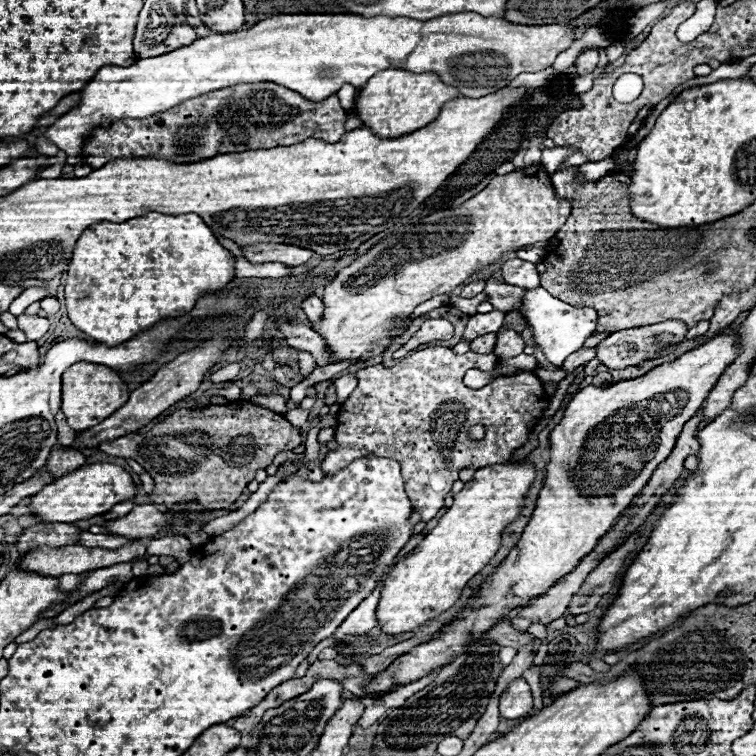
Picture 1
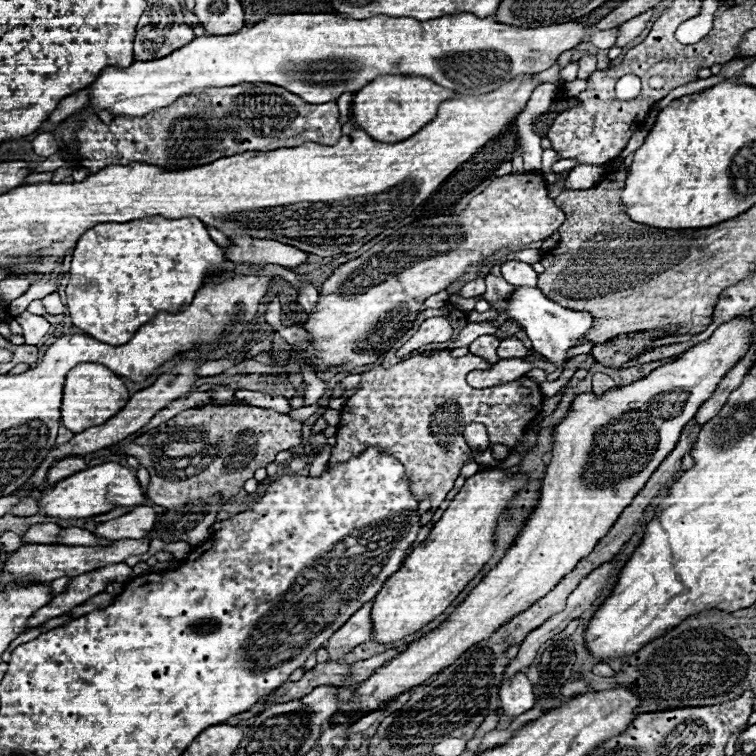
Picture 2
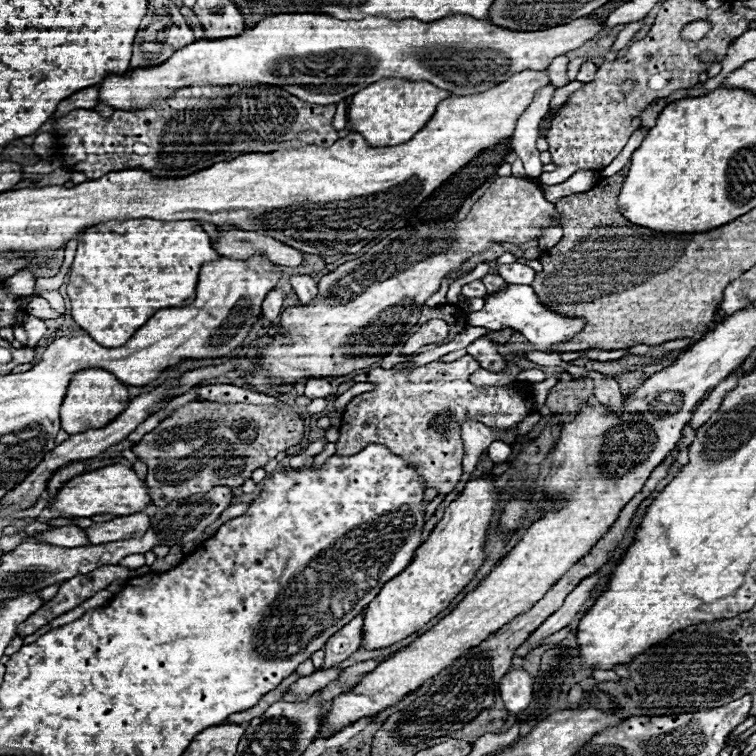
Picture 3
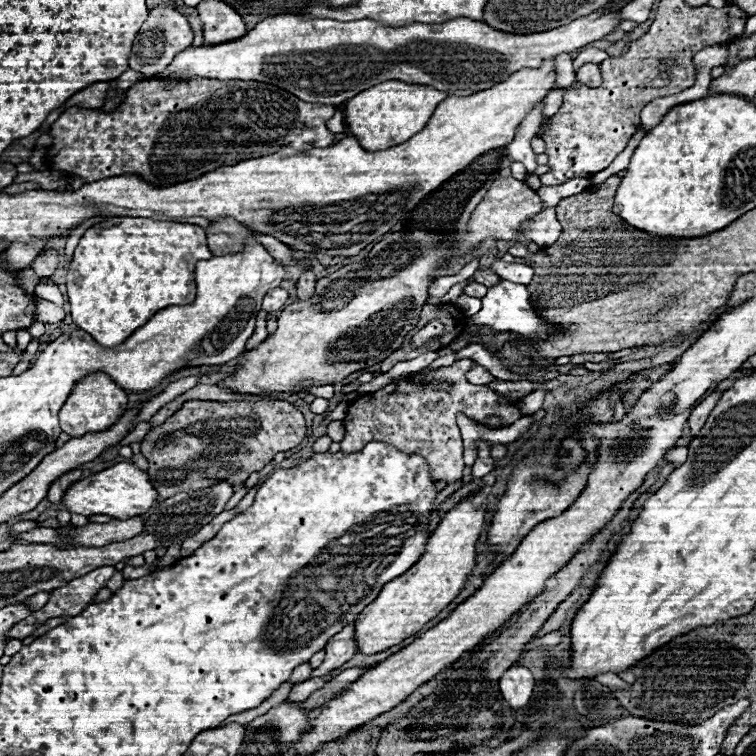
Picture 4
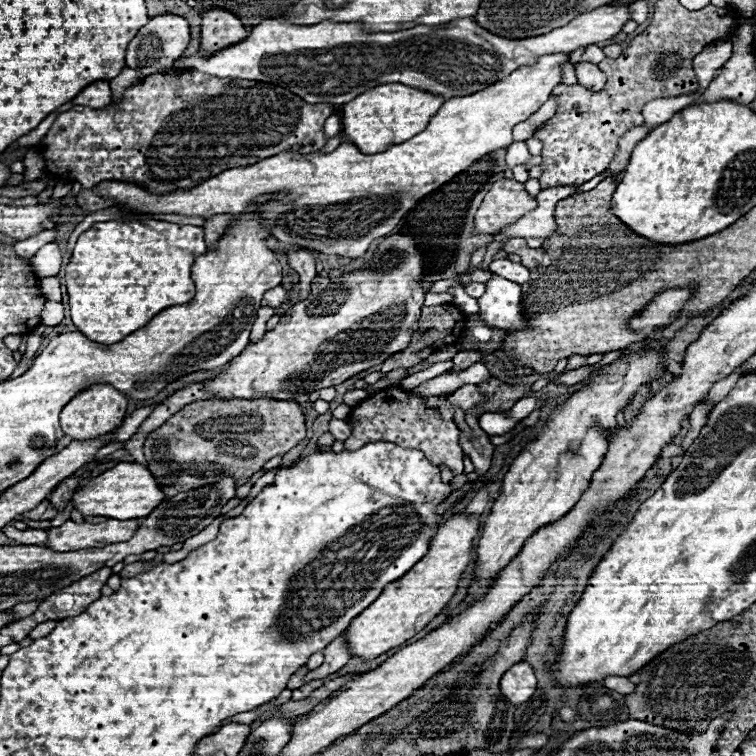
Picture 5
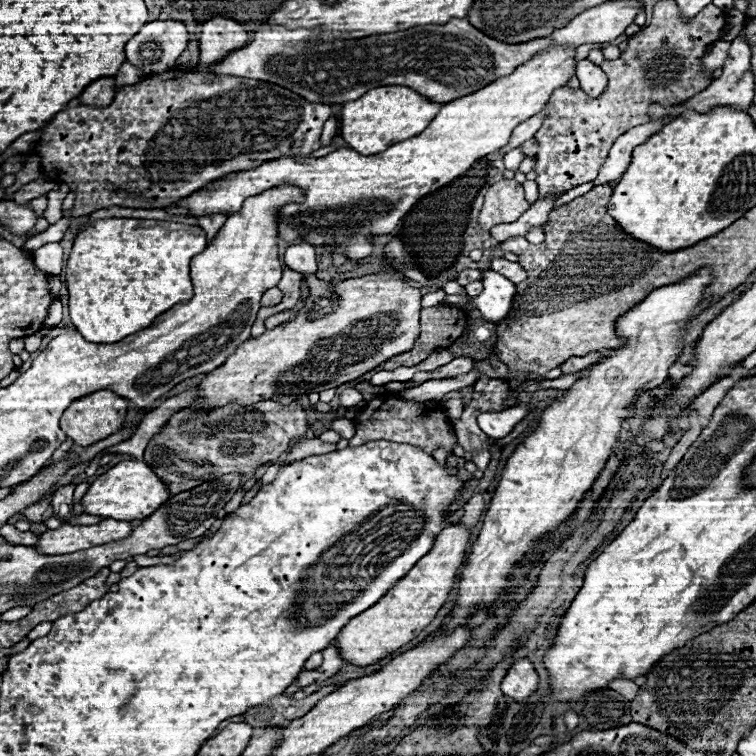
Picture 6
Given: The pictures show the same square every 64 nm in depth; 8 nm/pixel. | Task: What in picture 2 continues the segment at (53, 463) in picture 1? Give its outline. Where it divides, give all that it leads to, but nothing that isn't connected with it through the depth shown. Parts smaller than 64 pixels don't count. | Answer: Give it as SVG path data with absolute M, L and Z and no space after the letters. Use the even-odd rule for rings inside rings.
M66 456L56 460L55 464L49 469L47 473L47 485L54 486L57 482L86 468L86 462L82 456Z

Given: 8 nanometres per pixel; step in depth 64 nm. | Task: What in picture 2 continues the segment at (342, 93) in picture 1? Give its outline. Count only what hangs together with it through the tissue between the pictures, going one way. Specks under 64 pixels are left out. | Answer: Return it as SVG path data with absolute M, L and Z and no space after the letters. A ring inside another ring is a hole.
M344 92L340 98L338 98L338 106L340 106L340 122L346 124L350 120L350 104L352 104L352 92Z

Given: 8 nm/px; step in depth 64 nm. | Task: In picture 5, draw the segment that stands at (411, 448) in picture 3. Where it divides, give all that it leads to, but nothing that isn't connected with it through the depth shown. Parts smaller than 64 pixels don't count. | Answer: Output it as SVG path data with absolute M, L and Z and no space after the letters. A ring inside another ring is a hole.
M466 384L444 396L414 396L404 388L384 388L374 396L358 402L346 422L350 422L352 434L344 440L344 450L358 450L368 442L384 440L402 448L422 450L426 458L436 466L446 466L454 472L454 476L462 474L462 448L460 448L460 430L454 424L454 412L460 408L464 412L474 410L486 396L478 390L478 386Z

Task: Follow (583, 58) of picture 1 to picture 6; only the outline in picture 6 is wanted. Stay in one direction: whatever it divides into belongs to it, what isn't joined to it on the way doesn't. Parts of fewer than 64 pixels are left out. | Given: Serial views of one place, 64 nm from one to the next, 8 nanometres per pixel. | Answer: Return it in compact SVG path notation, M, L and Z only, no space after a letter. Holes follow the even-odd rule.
M580 60L576 64L576 76L580 80L580 88L588 94L588 96L600 96L608 84L606 74L600 70L600 66L588 62L588 60Z

